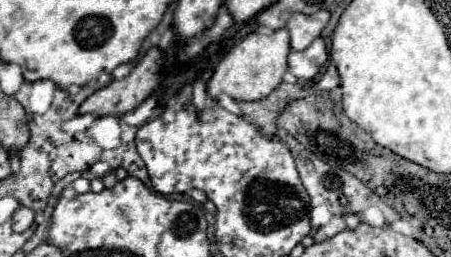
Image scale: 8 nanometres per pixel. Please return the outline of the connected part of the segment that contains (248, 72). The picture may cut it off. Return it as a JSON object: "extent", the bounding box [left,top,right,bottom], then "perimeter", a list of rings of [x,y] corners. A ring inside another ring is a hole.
{"extent":[207,28,291,100],"perimeter":[[[261,28],[257,32],[251,32],[239,44],[235,44],[215,66],[215,72],[207,84],[209,96],[215,98],[219,92],[225,92],[235,100],[261,100],[269,96],[283,82],[283,74],[289,68],[287,66],[289,52],[291,44],[287,28],[279,30]]]}

